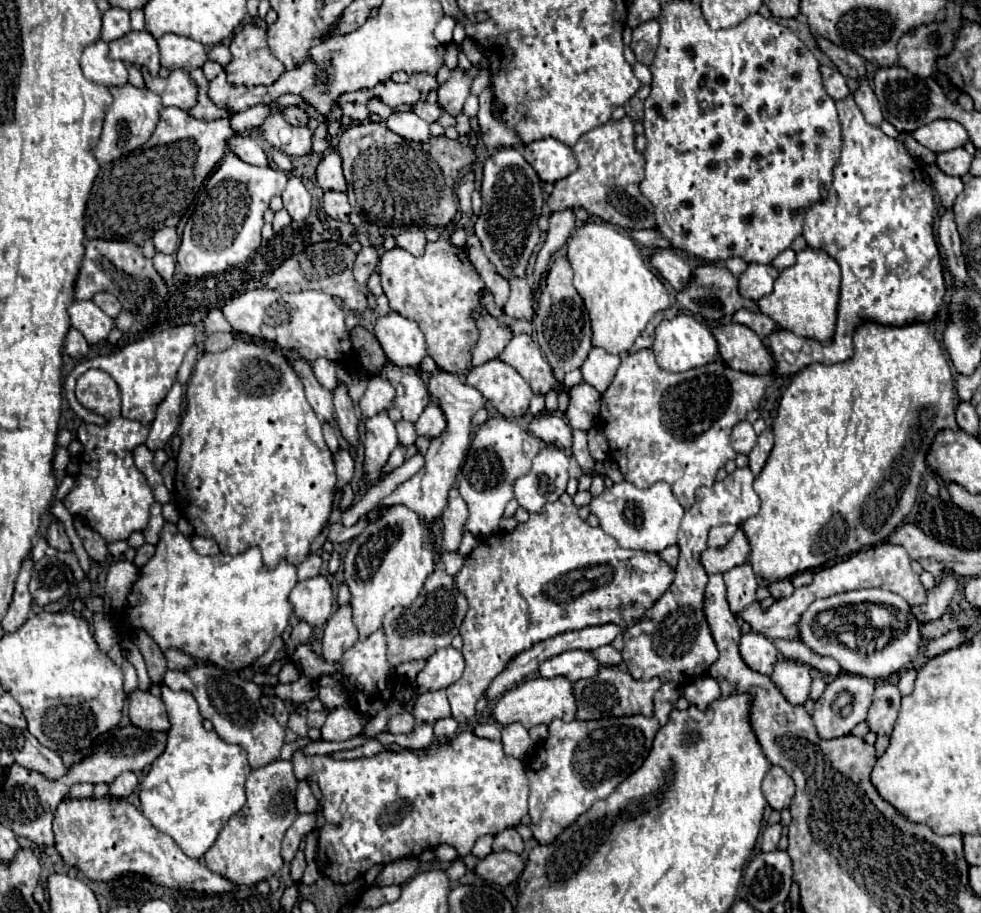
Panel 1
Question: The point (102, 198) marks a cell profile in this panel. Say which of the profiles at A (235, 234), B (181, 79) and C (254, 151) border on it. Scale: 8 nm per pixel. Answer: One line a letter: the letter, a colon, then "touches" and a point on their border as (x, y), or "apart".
A: touches (208, 177)
B: touches (177, 108)
C: touches (228, 140)

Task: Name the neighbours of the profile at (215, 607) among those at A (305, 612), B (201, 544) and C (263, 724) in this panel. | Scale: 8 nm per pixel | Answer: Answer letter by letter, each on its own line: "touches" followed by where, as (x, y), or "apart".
A: touches (289, 601)
B: touches (199, 553)
C: touches (218, 667)

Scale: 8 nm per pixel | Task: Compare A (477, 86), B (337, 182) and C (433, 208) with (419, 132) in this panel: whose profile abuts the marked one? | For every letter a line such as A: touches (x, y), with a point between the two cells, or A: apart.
A: apart
B: apart
C: touches (403, 137)

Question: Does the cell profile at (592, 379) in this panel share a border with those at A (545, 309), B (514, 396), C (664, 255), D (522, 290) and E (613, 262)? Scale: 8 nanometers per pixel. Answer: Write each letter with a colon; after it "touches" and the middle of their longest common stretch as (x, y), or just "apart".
A: touches (585, 359)
B: apart
C: apart
D: apart
E: touches (606, 350)

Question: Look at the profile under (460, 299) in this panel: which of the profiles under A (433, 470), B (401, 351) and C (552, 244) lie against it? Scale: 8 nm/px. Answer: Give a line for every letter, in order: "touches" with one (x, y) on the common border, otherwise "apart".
A: touches (450, 372)
B: touches (419, 328)
C: apart

